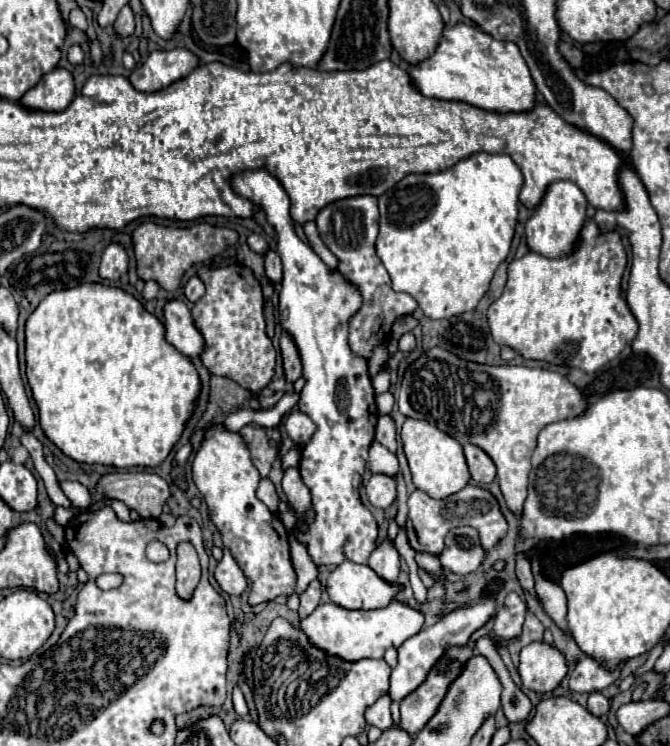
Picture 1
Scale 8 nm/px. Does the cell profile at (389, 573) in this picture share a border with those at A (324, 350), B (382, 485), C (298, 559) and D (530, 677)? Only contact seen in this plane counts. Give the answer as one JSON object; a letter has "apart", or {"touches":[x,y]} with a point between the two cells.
{"A":{"touches":[371,553]},"B":"apart","C":"apart","D":"apart"}

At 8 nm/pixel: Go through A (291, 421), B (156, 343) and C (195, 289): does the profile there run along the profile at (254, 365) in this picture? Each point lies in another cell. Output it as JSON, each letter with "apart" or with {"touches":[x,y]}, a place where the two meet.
{"A":"apart","B":{"touches":[197,330]},"C":{"touches":[203,284]}}

